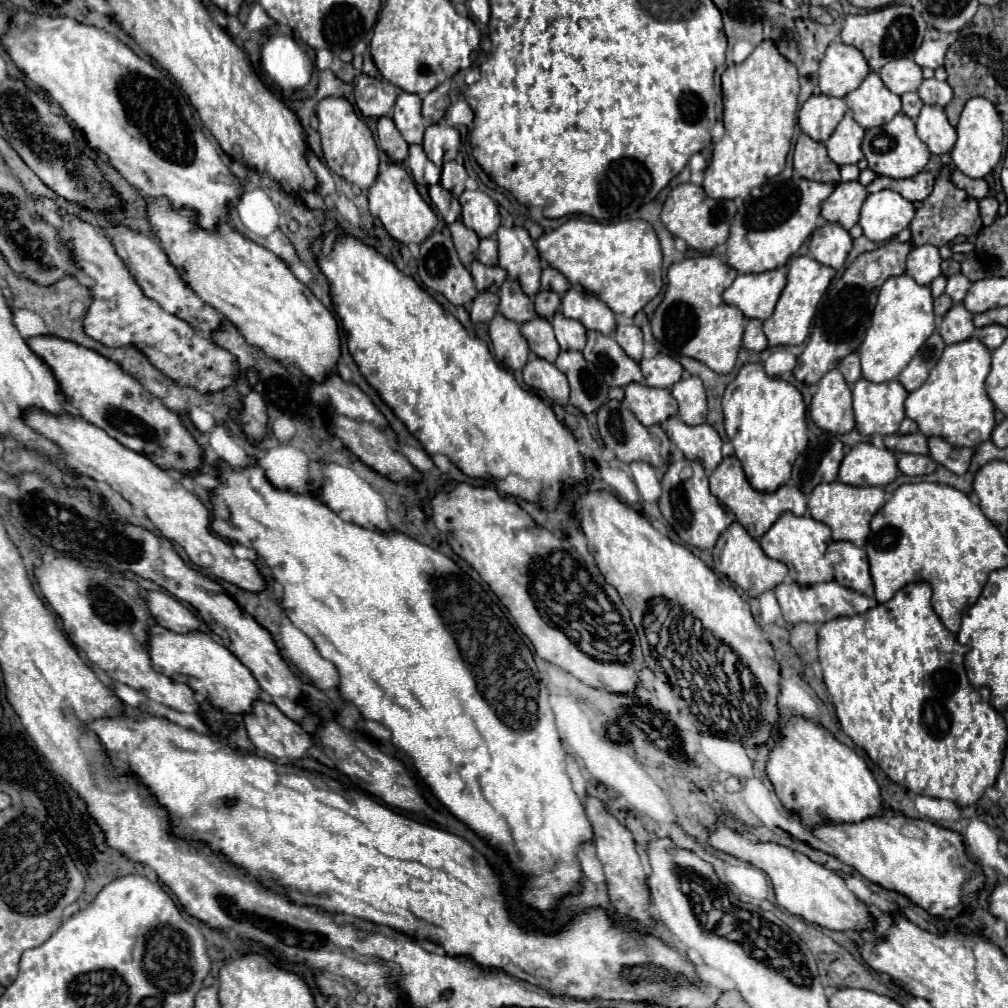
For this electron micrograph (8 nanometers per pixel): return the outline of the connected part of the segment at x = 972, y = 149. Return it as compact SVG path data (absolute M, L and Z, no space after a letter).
M986 98L968 100L960 114L956 132L958 140L952 148L952 164L970 178L984 178L986 174L990 174L992 168L1002 158L1002 138L1004 138L1004 126L992 102L988 102Z

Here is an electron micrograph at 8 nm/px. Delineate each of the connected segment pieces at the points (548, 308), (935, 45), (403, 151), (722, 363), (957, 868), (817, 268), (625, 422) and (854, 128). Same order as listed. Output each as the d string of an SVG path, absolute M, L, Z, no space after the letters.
M542 290L536 294L534 304L536 304L536 312L540 318L552 320L554 314L560 310L560 296L552 290Z
M928 40L924 42L916 54L914 54L914 62L918 66L928 66L928 68L940 68L944 64L944 54L948 50L948 44L944 40Z
M382 116L378 120L378 140L380 140L380 148L390 156L390 160L402 162L408 156L408 144L394 126L390 116Z
M698 256L672 264L662 304L650 318L656 342L666 346L672 354L688 356L706 364L718 374L732 372L742 346L746 318L738 308L728 306L722 300L722 292L734 282L736 276L736 270L732 270L718 256Z
M882 814L856 824L826 822L812 828L812 836L830 846L840 862L856 868L866 880L908 896L938 918L958 916L984 884L982 868L968 858L962 836L928 820Z
M810 256L792 258L792 262L788 266L788 282L780 294L776 310L768 320L764 320L764 334L766 334L770 346L794 346L794 344L798 346L806 340L816 306L818 306L820 298L824 296L834 274L836 274L834 268L820 264Z
M610 400L598 410L598 430L604 444L614 450L620 462L630 464L634 460L642 460L650 466L662 466L662 462L666 464L670 460L670 440L664 434L664 430L656 424L652 426L652 434L650 434L650 430L636 420L636 416L630 412L630 408L624 402Z
M846 114L842 122L836 126L834 134L826 142L830 160L836 166L856 164L858 160L862 160L864 158L862 148L860 148L862 136L864 136L864 128L858 126L850 114Z

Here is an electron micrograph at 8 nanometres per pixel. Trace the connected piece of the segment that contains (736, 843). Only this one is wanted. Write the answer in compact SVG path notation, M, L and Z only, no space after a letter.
M716 822L708 832L708 844L724 854L730 854L738 860L746 860L756 868L764 870L770 876L774 886L776 902L786 908L790 914L800 916L812 924L830 928L830 930L854 930L860 932L864 928L872 928L872 914L868 906L858 900L844 884L842 876L812 862L808 856L794 852L776 842L754 842L744 838L738 830L726 826L724 822Z

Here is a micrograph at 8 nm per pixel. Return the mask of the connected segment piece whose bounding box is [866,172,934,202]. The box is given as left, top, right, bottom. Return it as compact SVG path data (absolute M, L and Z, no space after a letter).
M920 172L912 178L904 178L904 180L894 180L894 178L886 178L886 176L878 176L872 184L866 186L868 192L878 192L878 190L894 190L898 194L902 194L906 200L910 202L922 202L930 196L934 186L934 176L930 172Z

